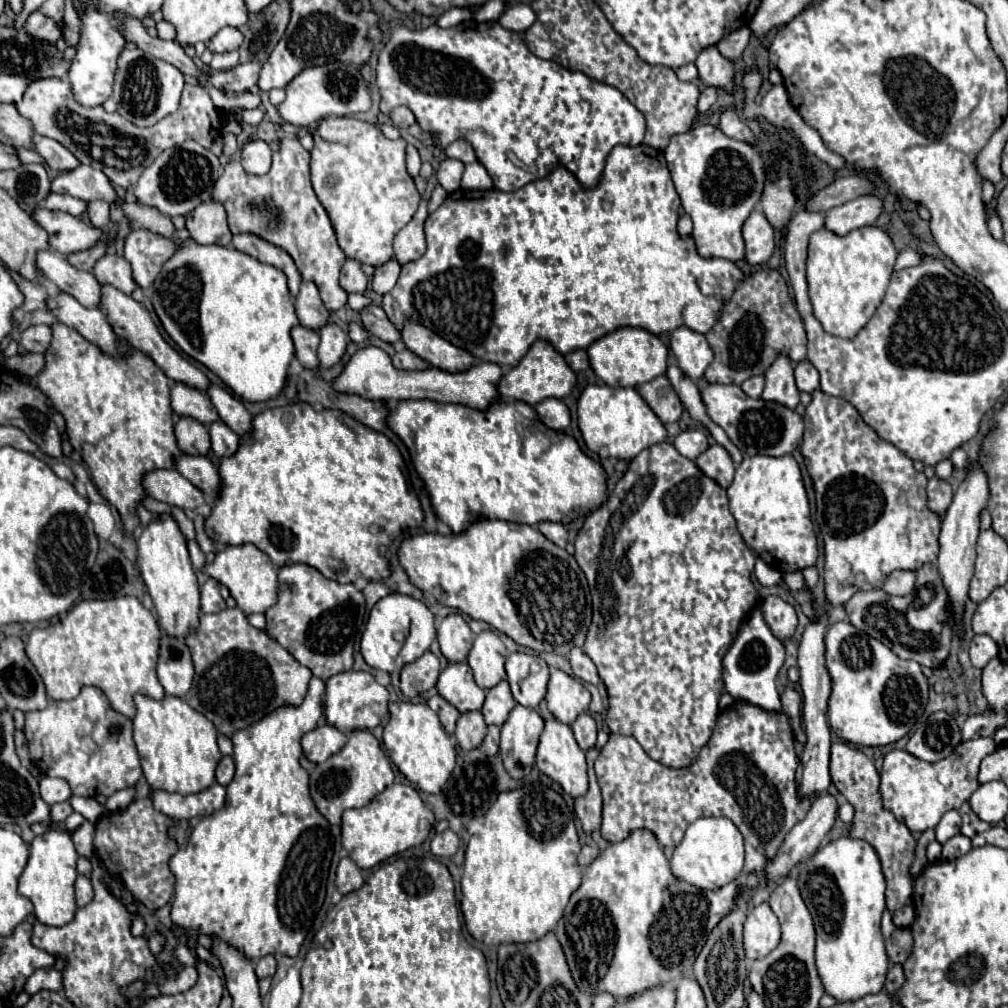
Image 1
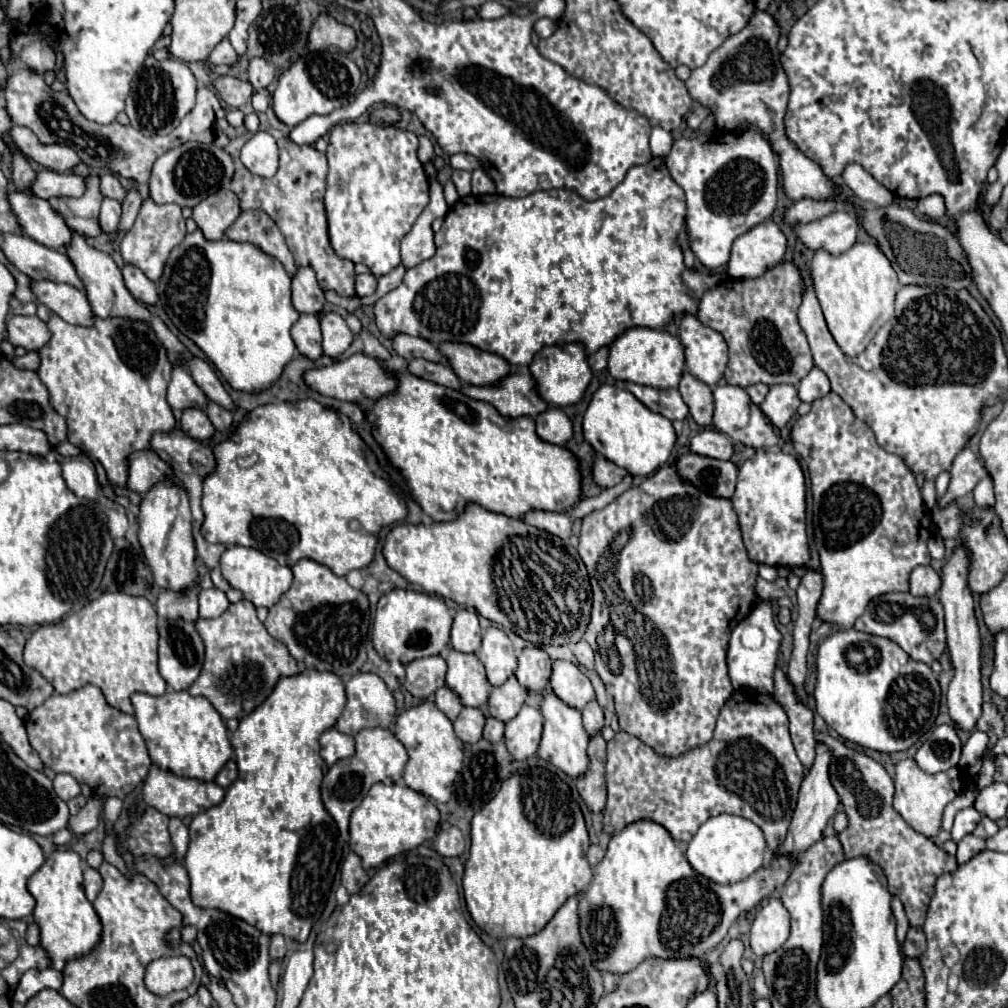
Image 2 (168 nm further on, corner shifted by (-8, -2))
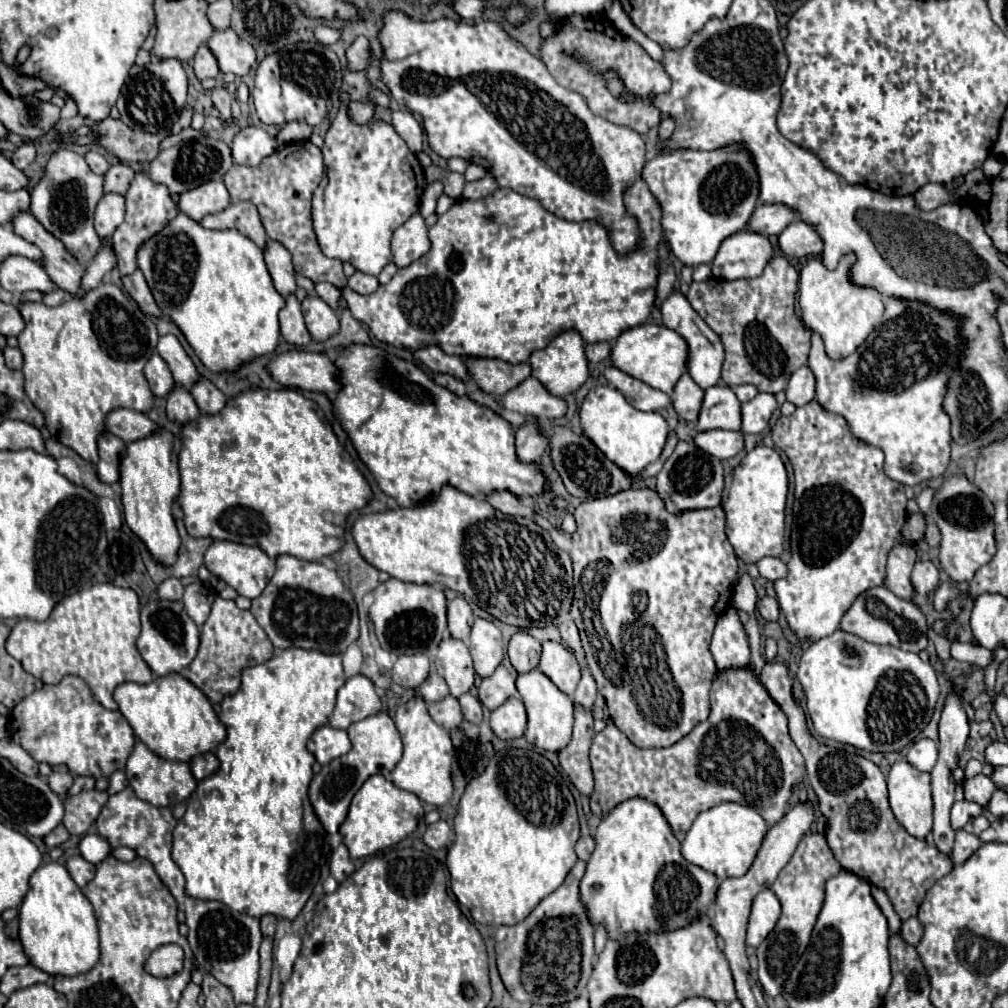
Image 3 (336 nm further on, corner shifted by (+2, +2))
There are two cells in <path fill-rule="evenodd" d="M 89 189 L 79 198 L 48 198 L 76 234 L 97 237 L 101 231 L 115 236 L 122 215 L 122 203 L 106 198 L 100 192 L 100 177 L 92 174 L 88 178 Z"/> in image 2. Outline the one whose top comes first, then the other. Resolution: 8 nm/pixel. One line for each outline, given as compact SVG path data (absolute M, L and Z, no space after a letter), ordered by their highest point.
M90 175L88 182L89 189L79 198L54 197L48 201L76 234L97 237L101 233L98 218L104 196L100 192L99 175Z
M104 197L98 218L101 231L107 233L110 237L115 236L121 215L122 203Z

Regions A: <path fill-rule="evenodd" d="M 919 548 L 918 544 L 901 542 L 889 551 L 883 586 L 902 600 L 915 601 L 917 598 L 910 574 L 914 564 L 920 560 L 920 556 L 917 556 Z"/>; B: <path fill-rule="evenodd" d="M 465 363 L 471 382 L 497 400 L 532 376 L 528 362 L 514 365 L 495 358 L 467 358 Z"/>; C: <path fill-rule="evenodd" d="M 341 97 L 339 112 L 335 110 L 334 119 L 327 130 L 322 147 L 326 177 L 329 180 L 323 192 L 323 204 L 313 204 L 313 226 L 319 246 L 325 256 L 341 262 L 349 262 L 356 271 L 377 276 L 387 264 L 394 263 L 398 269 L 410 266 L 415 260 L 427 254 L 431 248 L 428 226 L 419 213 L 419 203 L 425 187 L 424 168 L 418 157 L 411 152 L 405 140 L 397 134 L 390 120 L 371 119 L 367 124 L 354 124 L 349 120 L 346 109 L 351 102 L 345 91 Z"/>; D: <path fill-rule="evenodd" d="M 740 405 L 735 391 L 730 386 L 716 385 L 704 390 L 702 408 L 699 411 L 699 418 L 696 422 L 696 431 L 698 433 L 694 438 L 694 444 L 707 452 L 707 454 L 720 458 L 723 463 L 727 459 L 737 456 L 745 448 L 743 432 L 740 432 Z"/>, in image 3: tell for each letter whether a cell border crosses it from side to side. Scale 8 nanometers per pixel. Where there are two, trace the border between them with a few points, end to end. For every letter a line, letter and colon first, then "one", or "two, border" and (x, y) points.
A: one
B: one
C: two, border (418, 213), (411, 215), (391, 235), (389, 248), (392, 262)
D: two, border (739, 431), (718, 428), (698, 432)

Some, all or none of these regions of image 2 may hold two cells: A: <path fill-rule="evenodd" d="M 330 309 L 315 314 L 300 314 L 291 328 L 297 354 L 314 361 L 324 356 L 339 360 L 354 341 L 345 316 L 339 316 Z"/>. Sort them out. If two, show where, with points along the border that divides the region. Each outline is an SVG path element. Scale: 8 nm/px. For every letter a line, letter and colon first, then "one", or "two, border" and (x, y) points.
A: two, border (318, 315), (321, 335), (323, 354)

